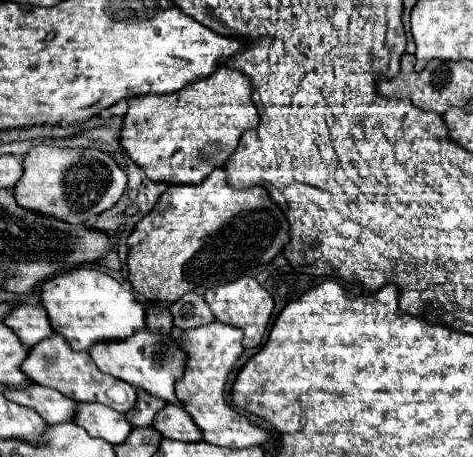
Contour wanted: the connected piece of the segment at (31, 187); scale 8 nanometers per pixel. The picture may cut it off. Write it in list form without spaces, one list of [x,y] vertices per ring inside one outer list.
[[[38,144],[32,146],[28,156],[24,156],[24,176],[16,184],[16,200],[20,206],[28,210],[36,210],[42,214],[56,216],[60,220],[72,222],[72,224],[90,224],[98,214],[104,210],[112,208],[118,198],[126,192],[126,176],[124,170],[104,152],[100,150],[90,150],[90,148],[56,148],[56,146],[46,146]]]

